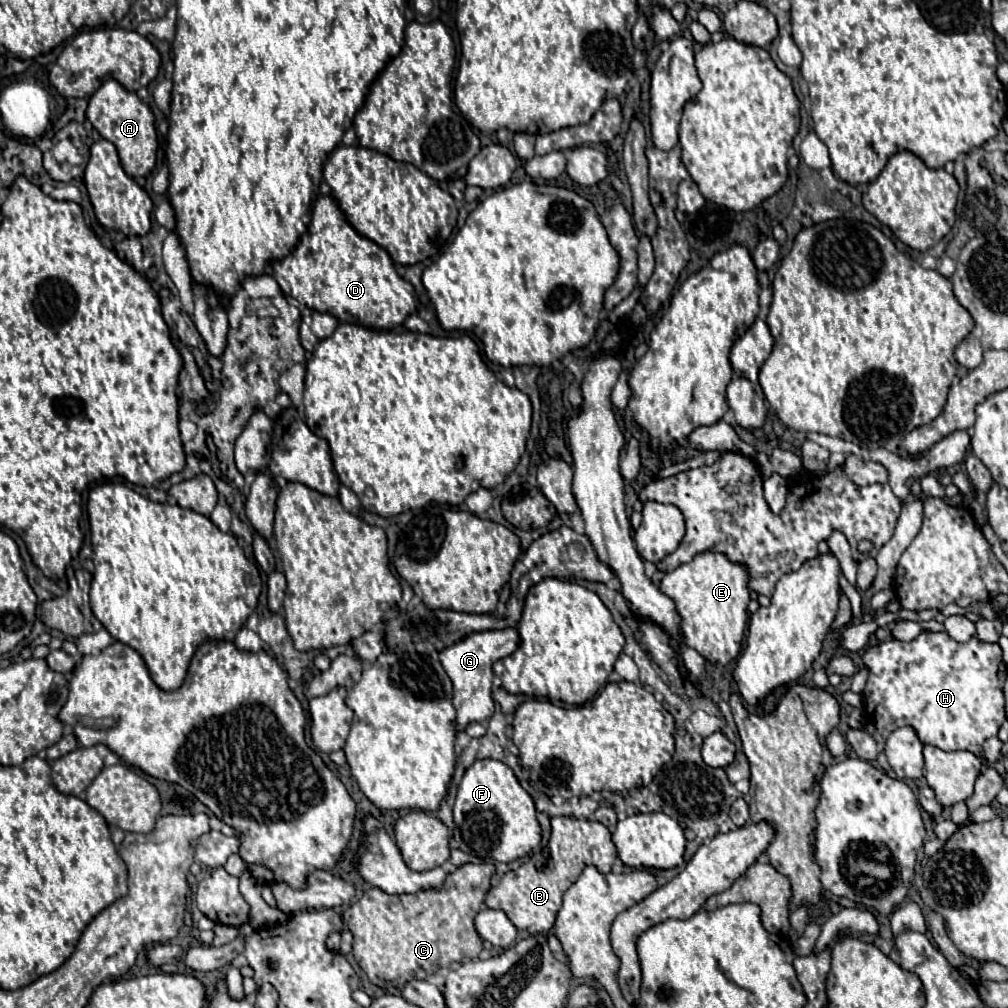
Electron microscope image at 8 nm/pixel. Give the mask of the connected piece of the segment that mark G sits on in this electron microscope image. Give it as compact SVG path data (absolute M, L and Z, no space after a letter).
M502 628L502 630L472 632L440 652L440 662L446 668L452 684L454 684L454 708L456 708L458 732L464 730L470 722L486 722L486 716L490 716L490 712L494 712L492 664L496 660L512 654L518 646L520 646L518 630L516 628Z

